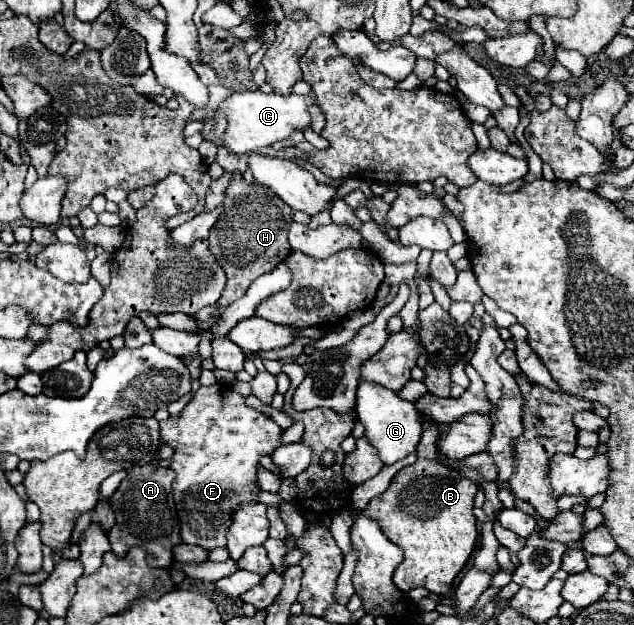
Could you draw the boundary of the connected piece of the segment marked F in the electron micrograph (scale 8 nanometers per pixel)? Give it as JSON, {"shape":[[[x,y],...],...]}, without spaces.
{"shape":[[[221,384],[201,386],[189,404],[181,410],[179,418],[167,418],[161,422],[161,438],[165,444],[173,448],[169,468],[175,470],[173,480],[173,498],[181,522],[181,538],[185,544],[197,544],[207,550],[215,550],[227,544],[227,532],[231,526],[233,512],[243,502],[257,502],[261,488],[257,486],[257,470],[261,456],[271,456],[275,448],[281,446],[283,428],[271,420],[261,410],[255,410],[245,404],[245,396],[235,392],[233,388],[223,388]]]}

